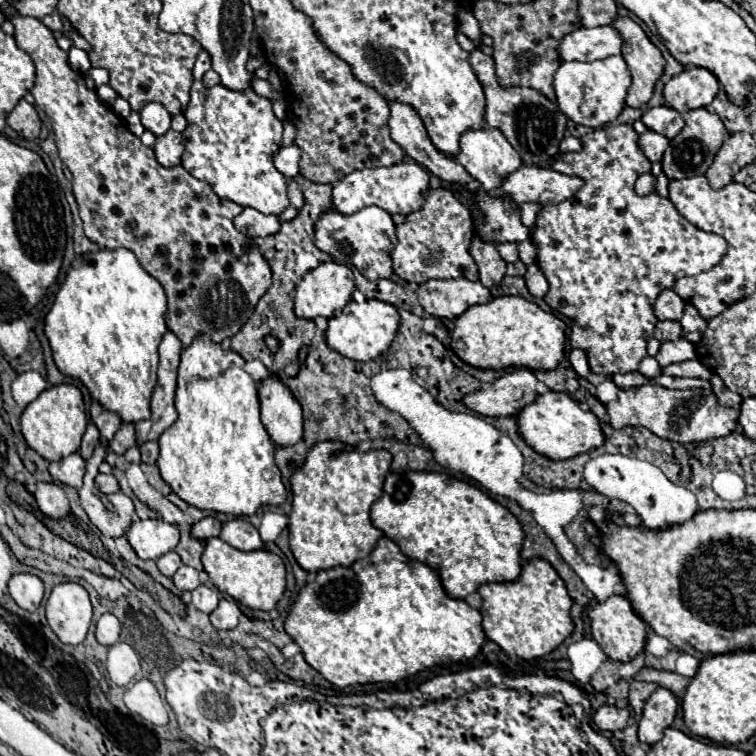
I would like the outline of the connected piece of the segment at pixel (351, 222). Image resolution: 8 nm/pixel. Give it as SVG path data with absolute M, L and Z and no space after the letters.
M366 206L366 208L362 208L350 216L340 214L334 208L328 208L316 220L314 244L322 252L330 254L334 258L334 262L352 264L368 280L394 278L390 254L392 254L394 244L396 244L396 226L392 222L392 216L388 212L384 212L382 208Z

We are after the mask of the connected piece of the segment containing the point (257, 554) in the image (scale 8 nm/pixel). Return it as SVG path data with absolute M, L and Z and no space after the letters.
M208 538L204 542L202 566L208 572L212 584L222 594L228 594L236 602L240 602L244 606L250 606L250 608L256 608L256 610L272 610L286 590L284 562L268 550L242 552L242 550L236 550L236 548L228 546L220 538Z

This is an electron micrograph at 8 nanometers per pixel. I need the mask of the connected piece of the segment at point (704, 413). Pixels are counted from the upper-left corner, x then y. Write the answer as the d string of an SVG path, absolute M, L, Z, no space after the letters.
M644 384L636 388L618 388L618 400L606 404L612 428L644 426L662 440L672 440L678 444L698 444L712 438L728 436L736 428L738 410L718 404L712 390L690 388L690 390L670 390L658 384Z

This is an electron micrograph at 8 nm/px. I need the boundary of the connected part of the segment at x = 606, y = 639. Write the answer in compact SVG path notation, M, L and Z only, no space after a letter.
M610 596L604 602L596 602L588 610L590 626L592 626L592 638L600 644L602 652L614 660L614 662L630 662L634 660L646 642L646 624L644 620L634 612L630 600L626 596Z

